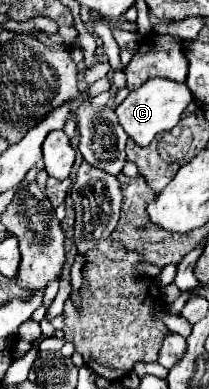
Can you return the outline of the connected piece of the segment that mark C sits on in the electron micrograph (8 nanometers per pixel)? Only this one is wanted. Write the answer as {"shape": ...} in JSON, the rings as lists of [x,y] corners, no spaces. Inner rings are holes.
{"shape":[[[150,79],[142,87],[130,91],[130,95],[116,107],[116,115],[126,135],[136,145],[148,145],[158,133],[170,131],[178,125],[182,111],[192,101],[192,93],[186,83],[174,83],[168,79]]]}

